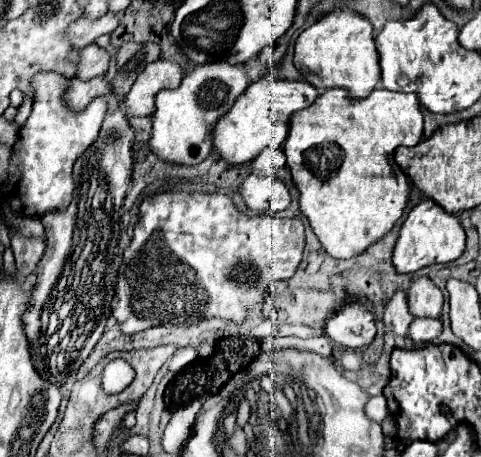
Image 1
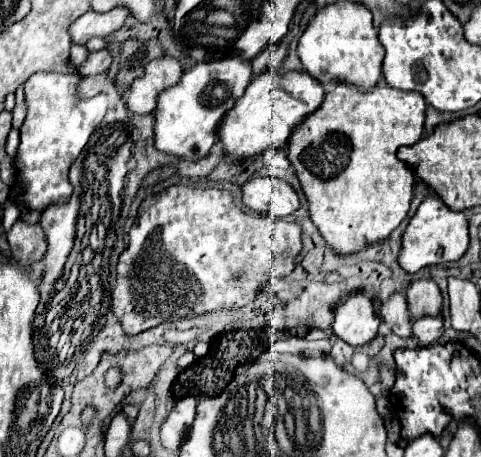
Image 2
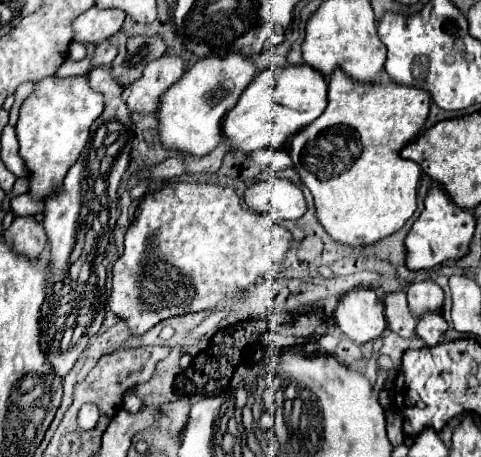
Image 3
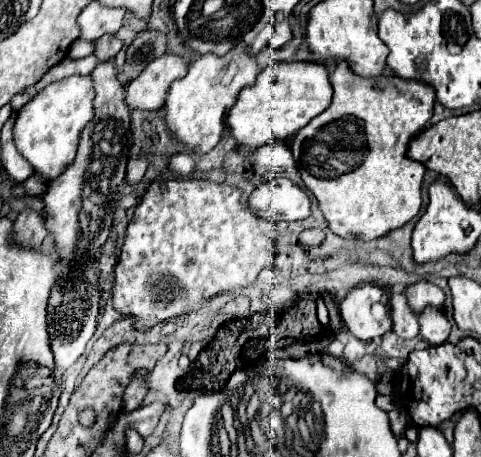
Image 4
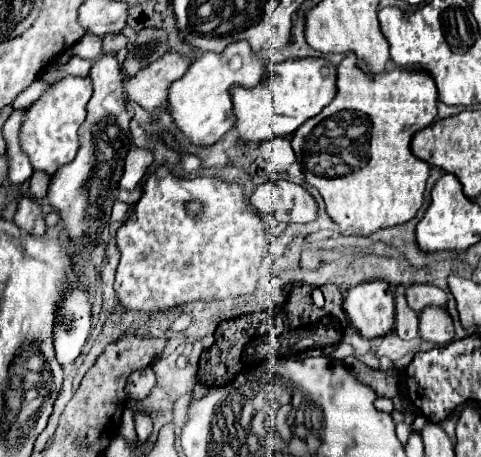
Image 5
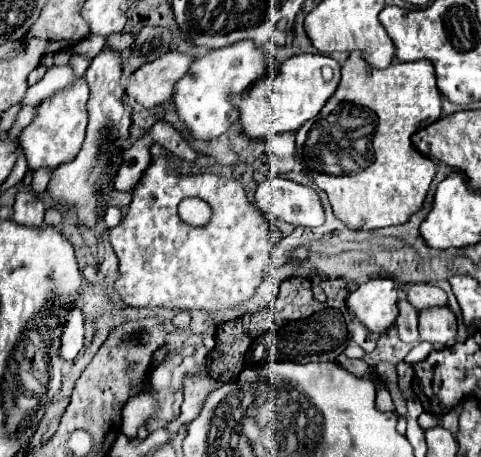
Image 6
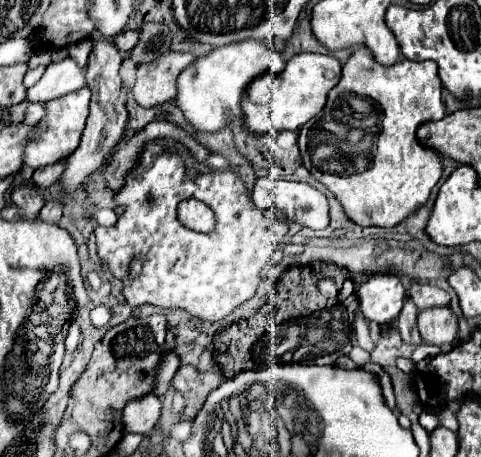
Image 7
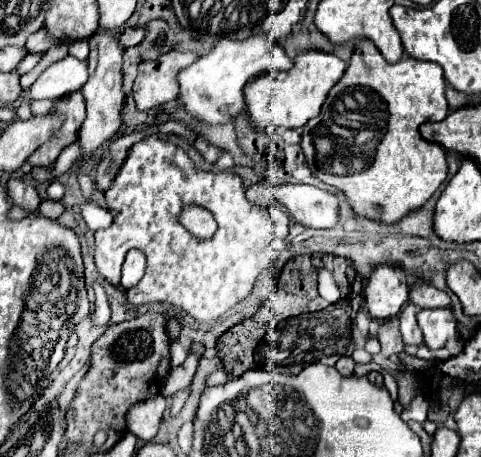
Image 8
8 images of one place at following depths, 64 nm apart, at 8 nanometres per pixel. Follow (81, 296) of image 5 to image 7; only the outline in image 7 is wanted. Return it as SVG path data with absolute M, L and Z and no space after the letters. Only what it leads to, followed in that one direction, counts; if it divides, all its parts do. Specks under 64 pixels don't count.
M74 322L74 324L70 326L68 338L66 338L66 352L74 352L76 346L78 346L78 342L80 342L80 328L78 328L78 324Z

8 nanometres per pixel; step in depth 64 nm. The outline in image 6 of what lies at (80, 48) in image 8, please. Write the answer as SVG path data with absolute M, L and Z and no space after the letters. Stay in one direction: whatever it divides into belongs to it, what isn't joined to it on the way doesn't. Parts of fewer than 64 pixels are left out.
M74 52L70 58L69 64L73 67L76 76L83 77L90 65L90 61L84 54L76 54L76 52Z

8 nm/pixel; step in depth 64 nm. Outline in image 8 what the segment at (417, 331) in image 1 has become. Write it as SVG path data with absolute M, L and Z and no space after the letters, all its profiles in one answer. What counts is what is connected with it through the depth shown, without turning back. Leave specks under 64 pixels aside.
M450 308L440 310L420 310L418 324L424 334L424 344L430 350L444 348L450 338L458 334L458 322Z

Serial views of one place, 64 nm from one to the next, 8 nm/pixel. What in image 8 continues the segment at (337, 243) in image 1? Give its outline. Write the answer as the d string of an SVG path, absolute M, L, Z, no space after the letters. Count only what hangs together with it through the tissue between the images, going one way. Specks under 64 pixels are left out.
M360 40L342 80L328 92L322 112L308 120L302 132L302 150L310 170L324 182L342 190L356 214L380 220L386 224L398 222L408 212L420 208L446 180L448 164L446 150L420 136L420 126L430 120L444 120L448 116L446 78L442 68L432 62L422 62L410 56L388 64L372 40Z

